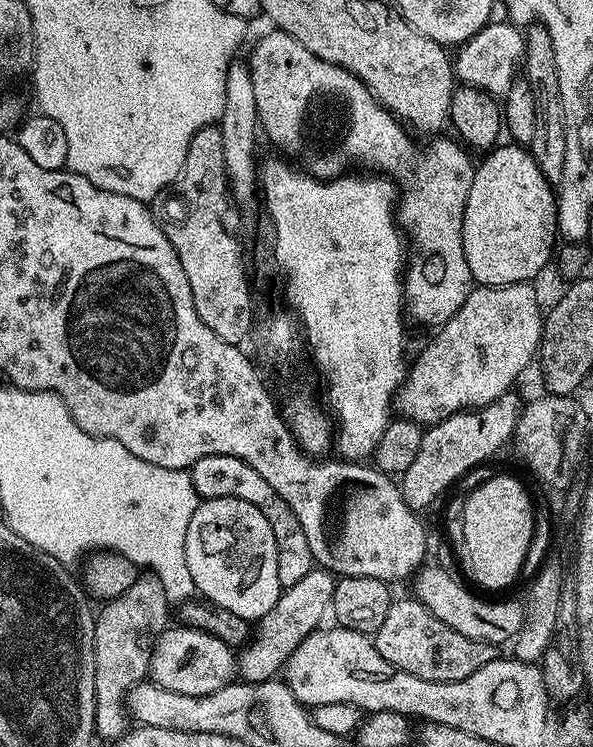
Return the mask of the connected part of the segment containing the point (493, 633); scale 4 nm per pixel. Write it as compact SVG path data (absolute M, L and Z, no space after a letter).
M421 567L414 577L416 583L414 596L428 607L434 618L442 618L442 622L446 622L450 630L458 630L458 634L466 634L466 638L474 638L478 642L503 646L516 637L524 617L524 605L519 599L517 601L500 600L504 598L492 599L496 601L483 600L482 597L475 596L480 594L473 591L459 575L451 576L444 568L428 567Z

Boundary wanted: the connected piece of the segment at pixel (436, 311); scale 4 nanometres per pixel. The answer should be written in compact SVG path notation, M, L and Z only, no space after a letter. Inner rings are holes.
M279 30L271 31L272 32L266 33L265 36L253 46L252 53L246 57L246 63L250 70L250 82L254 82L254 102L258 102L258 118L260 119L260 128L262 129L263 135L265 132L265 134L272 139L273 144L285 152L281 152L285 157L291 158L293 161L303 165L310 176L315 176L322 180L331 180L334 176L343 176L349 170L355 169L352 168L355 164L361 164L361 166L364 167L361 169L375 170L377 173L391 178L403 189L398 196L398 223L406 237L407 243L410 245L410 255L407 257L406 267L402 277L404 281L404 310L409 321L417 320L420 324L433 324L433 326L445 324L445 322L455 314L458 307L458 297L461 295L460 280L465 280L466 282L472 280L470 266L466 262L466 254L462 246L462 222L464 221L464 211L466 210L466 198L470 198L470 182L474 182L474 174L476 173L474 160L471 160L471 158L467 156L469 153L466 151L465 145L457 142L455 139L452 139L453 141L440 140L444 138L433 139L436 141L434 141L425 152L419 152L419 150L412 145L411 138L413 139L413 137L406 131L405 125L397 120L388 109L383 108L382 105L377 102L375 94L370 91L357 76L350 74L342 66L331 64L322 58L318 58L314 54L310 54L310 50L306 50L306 46L302 46L302 42L298 42L290 34ZM315 112L316 144L312 141L312 115L314 115Z

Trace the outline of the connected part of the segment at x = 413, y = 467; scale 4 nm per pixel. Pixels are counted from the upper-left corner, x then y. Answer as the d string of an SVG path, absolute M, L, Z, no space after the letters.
M515 391L505 392L484 408L456 412L425 431L422 446L418 446L418 458L410 462L398 480L400 493L413 510L430 507L455 480L462 479L475 464L490 459L507 440L509 443L513 439L522 407L522 400L516 395Z

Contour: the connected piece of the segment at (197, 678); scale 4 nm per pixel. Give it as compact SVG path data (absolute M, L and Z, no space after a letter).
M187 626L165 628L152 651L151 679L166 690L174 690L174 694L191 696L214 694L214 690L233 683L237 672L238 656L233 648L222 642L222 638L197 628Z

